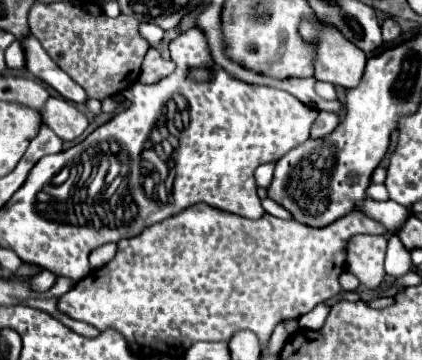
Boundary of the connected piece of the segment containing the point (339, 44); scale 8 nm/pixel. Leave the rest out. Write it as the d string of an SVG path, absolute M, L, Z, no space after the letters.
M303 22L301 36L307 40L317 40L317 60L315 60L315 78L331 82L343 88L355 88L361 82L365 72L367 56L363 50L357 50L355 44L337 32L333 26L323 24L325 30L319 34L317 24Z

